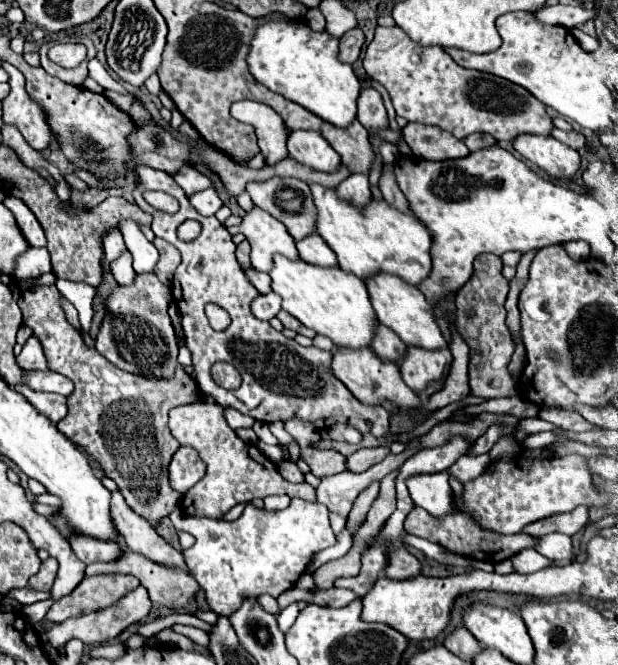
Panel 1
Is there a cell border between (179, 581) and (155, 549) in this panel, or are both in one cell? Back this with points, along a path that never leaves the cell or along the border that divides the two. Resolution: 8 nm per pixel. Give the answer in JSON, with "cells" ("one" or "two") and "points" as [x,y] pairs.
{"cells":"two","points":[[125,549],[142,554],[145,558],[151,559],[161,566],[178,567],[179,570],[190,574]]}

